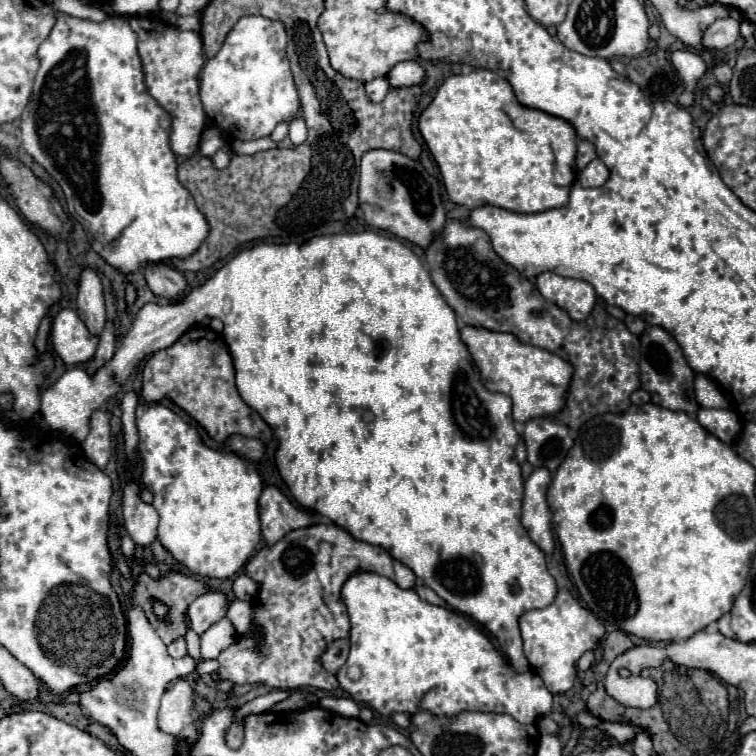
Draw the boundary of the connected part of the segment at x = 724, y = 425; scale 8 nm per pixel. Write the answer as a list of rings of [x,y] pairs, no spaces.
[[[699,408],[697,412],[699,424],[717,436],[725,444],[735,444],[739,434],[741,434],[741,420],[735,412],[731,410],[709,410],[709,408]]]

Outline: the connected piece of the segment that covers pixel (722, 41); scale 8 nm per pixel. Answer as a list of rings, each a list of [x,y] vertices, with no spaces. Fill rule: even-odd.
[[[721,18],[715,20],[705,32],[703,32],[703,48],[709,50],[723,50],[731,44],[735,44],[735,40],[739,38],[739,20],[735,18]]]

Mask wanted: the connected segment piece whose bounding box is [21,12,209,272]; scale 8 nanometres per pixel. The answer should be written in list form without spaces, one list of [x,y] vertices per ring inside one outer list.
[[[55,12],[55,24],[53,24],[49,36],[39,46],[37,55],[41,63],[39,72],[35,76],[31,100],[27,104],[27,120],[25,120],[25,112],[21,116],[23,148],[59,182],[59,186],[65,192],[67,204],[75,204],[75,212],[81,216],[83,226],[87,228],[93,250],[99,252],[111,266],[119,268],[121,272],[135,272],[135,270],[143,268],[147,262],[161,262],[161,260],[169,262],[169,258],[191,256],[199,248],[199,244],[205,240],[205,236],[209,232],[209,224],[207,224],[205,216],[197,210],[193,196],[177,180],[177,158],[169,148],[171,116],[149,96],[149,92],[143,84],[141,60],[137,54],[137,34],[129,26],[129,22],[117,14],[109,14],[103,22],[91,22],[91,20],[73,18],[65,12]]]

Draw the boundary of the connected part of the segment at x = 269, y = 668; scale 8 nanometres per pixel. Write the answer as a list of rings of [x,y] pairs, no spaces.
[[[311,524],[311,526],[305,526],[305,528],[299,528],[299,530],[293,530],[293,532],[289,532],[289,534],[285,534],[277,544],[273,544],[271,548],[263,548],[255,554],[253,558],[247,562],[247,566],[245,566],[245,574],[249,576],[249,578],[253,578],[257,584],[259,584],[259,596],[257,596],[257,602],[259,602],[259,606],[255,606],[255,622],[263,628],[263,632],[265,632],[265,638],[263,638],[263,646],[261,646],[261,650],[255,650],[255,640],[253,638],[237,638],[237,642],[235,644],[231,644],[227,650],[223,650],[221,654],[219,654],[219,676],[223,678],[223,680],[231,680],[231,682],[235,682],[235,684],[251,684],[251,682],[263,682],[263,684],[267,684],[267,686],[271,686],[271,688],[281,688],[281,690],[297,690],[297,688],[319,688],[319,690],[337,690],[339,688],[339,684],[337,684],[337,678],[333,676],[333,674],[329,674],[329,672],[325,672],[323,670],[323,666],[319,664],[319,656],[321,656],[321,652],[323,652],[323,648],[325,648],[325,644],[327,642],[331,642],[331,640],[337,640],[337,638],[347,638],[349,636],[349,614],[347,614],[347,608],[345,608],[345,602],[343,602],[343,598],[341,598],[341,588],[343,588],[343,584],[347,582],[347,578],[349,576],[353,576],[353,574],[357,574],[357,572],[377,572],[377,574],[381,574],[381,576],[385,576],[385,578],[389,578],[389,580],[393,580],[397,586],[401,586],[401,588],[413,588],[415,586],[415,574],[405,566],[405,564],[401,564],[401,562],[397,562],[397,560],[393,560],[391,556],[389,556],[389,552],[385,552],[385,548],[381,548],[381,546],[373,546],[373,544],[367,544],[367,542],[359,542],[359,540],[355,540],[349,532],[345,532],[343,528],[337,528],[337,526],[333,526],[333,524]]]

